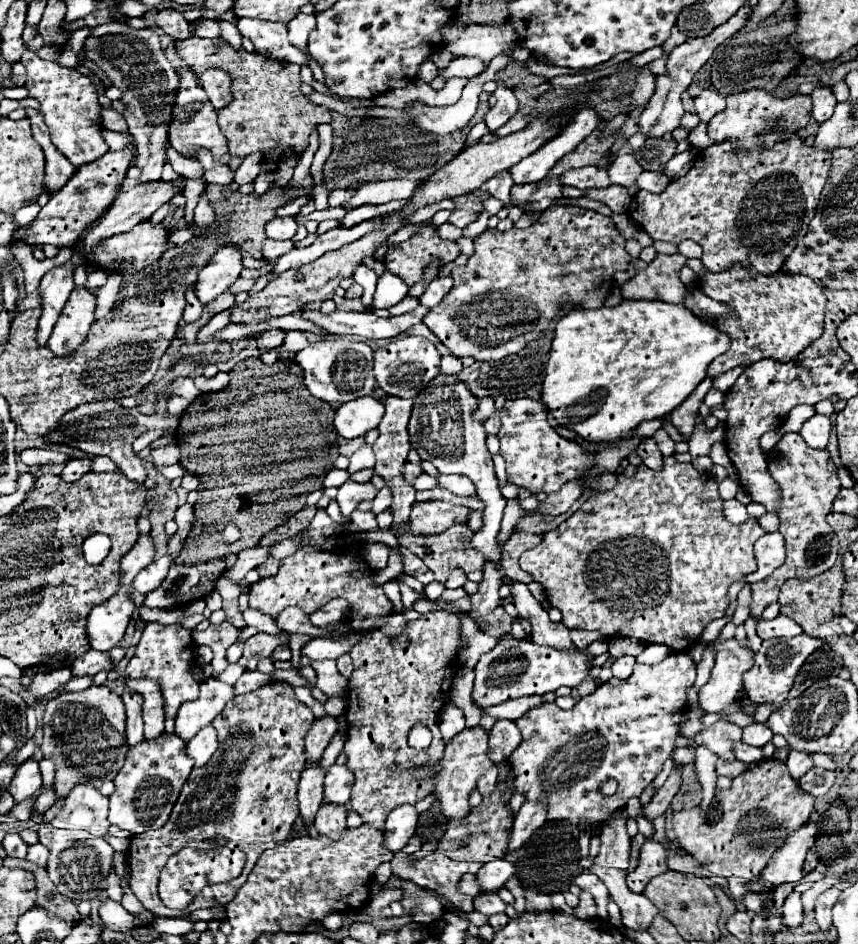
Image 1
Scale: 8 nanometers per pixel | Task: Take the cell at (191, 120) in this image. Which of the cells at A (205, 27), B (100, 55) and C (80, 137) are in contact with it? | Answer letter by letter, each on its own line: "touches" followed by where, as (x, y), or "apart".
A: apart
B: touches (172, 110)
C: apart

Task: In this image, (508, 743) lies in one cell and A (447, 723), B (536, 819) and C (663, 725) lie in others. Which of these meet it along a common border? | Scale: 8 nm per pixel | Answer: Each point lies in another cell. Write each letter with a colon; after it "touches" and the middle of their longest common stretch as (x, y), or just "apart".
A: apart
B: apart
C: touches (519, 742)

